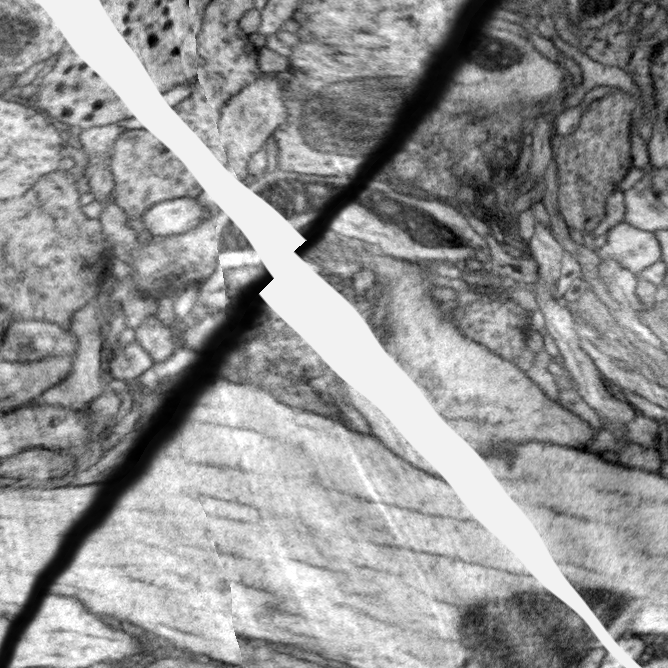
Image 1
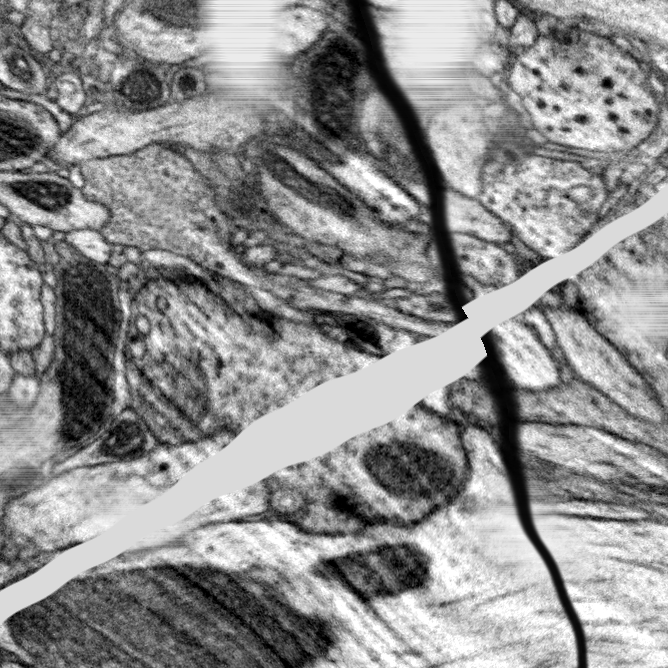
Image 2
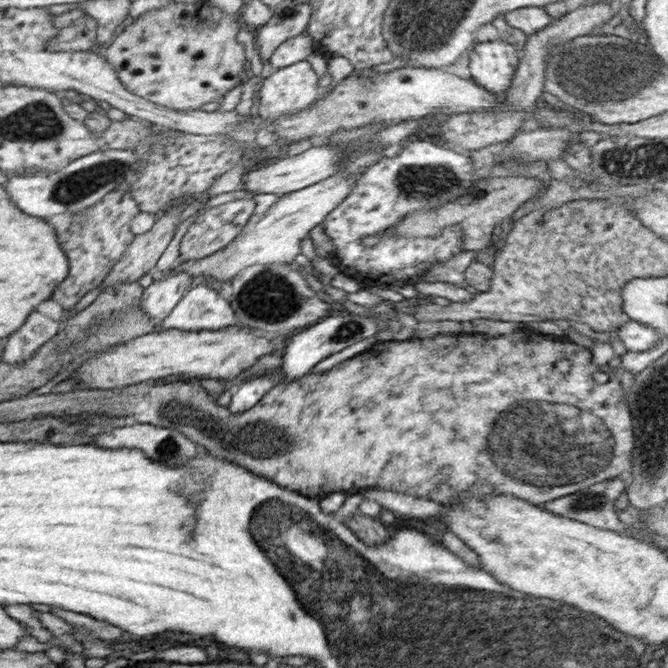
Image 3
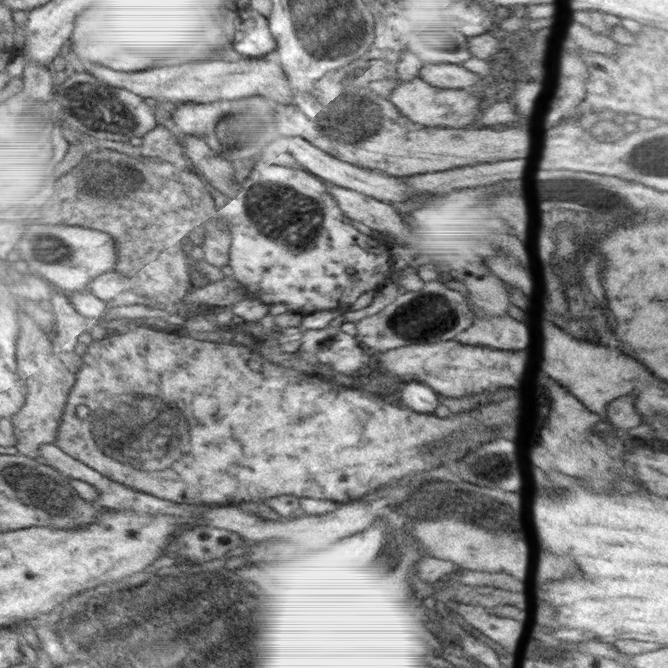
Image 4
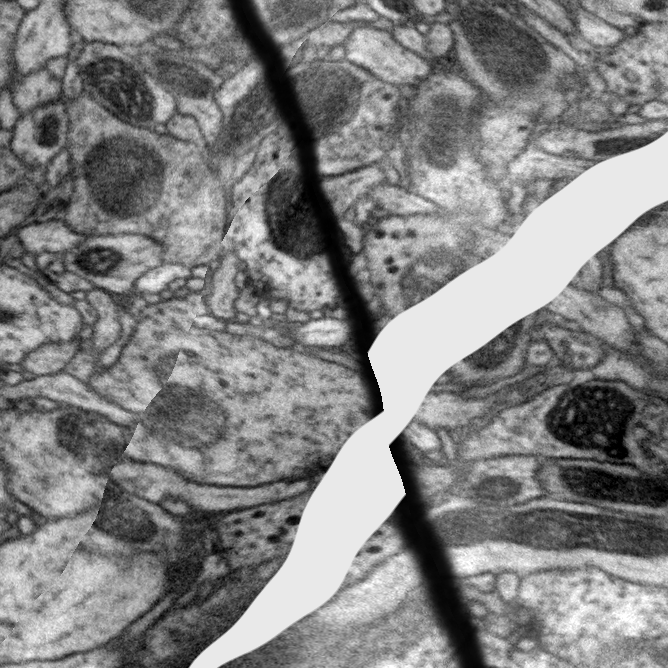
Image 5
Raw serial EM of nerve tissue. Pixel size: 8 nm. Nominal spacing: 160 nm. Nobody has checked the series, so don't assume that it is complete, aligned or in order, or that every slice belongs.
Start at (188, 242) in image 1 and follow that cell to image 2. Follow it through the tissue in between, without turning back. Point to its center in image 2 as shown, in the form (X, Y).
(458, 141)

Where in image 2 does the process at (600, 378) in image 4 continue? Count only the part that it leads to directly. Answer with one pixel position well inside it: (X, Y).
(524, 361)

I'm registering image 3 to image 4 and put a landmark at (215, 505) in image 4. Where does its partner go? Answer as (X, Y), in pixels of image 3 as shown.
(441, 507)

